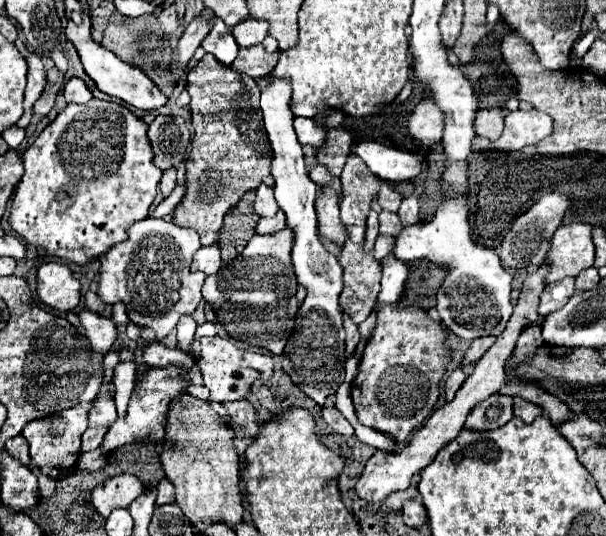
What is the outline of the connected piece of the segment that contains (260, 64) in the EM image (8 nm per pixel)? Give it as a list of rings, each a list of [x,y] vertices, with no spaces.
[[[253,45],[247,49],[239,49],[239,55],[233,61],[231,69],[257,79],[257,77],[263,77],[265,73],[271,73],[273,67],[277,65],[277,59],[279,59],[277,51],[267,53],[263,45]]]

